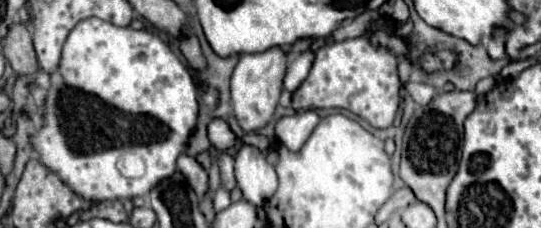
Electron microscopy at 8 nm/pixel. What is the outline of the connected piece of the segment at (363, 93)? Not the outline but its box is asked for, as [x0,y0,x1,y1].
[293,37,401,127]

